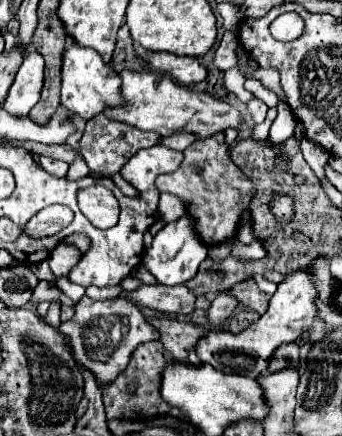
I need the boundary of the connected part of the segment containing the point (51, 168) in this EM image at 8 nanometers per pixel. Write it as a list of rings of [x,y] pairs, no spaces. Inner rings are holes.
[[[45,156],[39,160],[39,164],[41,164],[49,174],[53,174],[53,176],[57,176],[57,178],[65,178],[65,174],[67,174],[67,170],[69,170],[69,164],[67,164],[67,162],[53,160],[53,158],[45,158]]]

